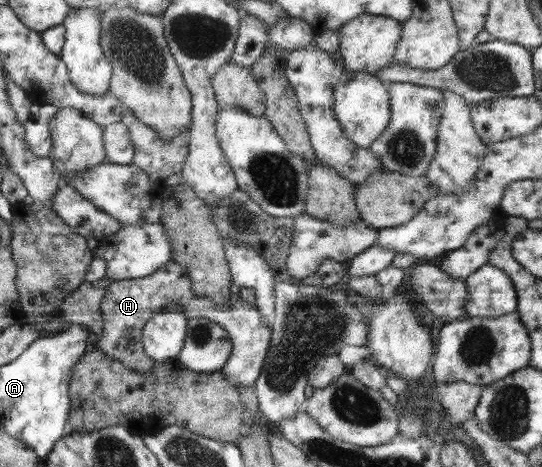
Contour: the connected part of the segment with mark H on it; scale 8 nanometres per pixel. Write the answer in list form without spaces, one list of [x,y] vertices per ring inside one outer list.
[[[167,261],[159,270],[140,279],[113,281],[107,285],[105,296],[100,307],[104,320],[103,332],[97,335],[98,350],[119,360],[127,368],[147,374],[156,365],[150,356],[147,356],[142,345],[143,325],[155,314],[165,309],[171,303],[179,303],[181,297],[191,291],[192,282],[188,270],[178,262]]]

